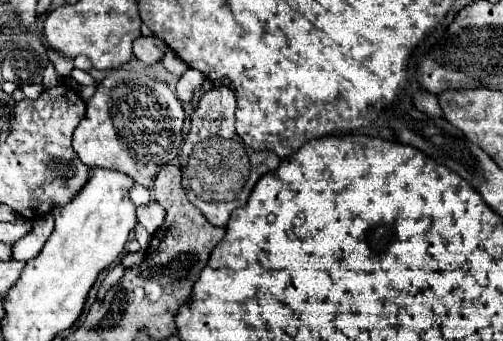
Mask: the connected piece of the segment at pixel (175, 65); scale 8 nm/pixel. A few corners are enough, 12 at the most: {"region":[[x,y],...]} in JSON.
{"region":[[171,49],[165,53],[163,65],[175,75],[187,71],[185,61],[181,61]]}

